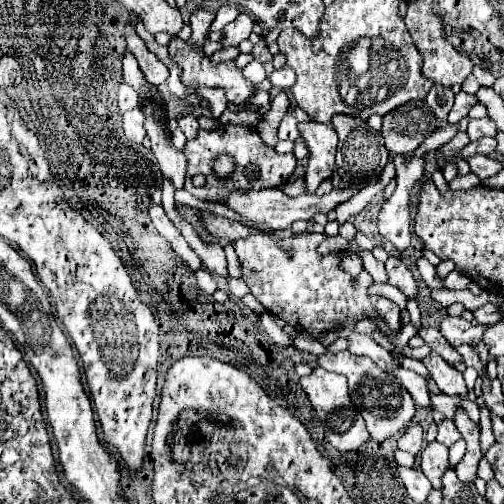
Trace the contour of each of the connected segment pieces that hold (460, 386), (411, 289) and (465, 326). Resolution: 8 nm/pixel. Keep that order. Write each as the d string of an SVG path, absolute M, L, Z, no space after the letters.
M430 353L422 359L422 363L426 365L430 377L436 381L438 389L446 395L458 395L464 397L466 395L466 385L464 385L464 377L460 371L456 371L450 363L446 363L442 357L438 357L438 353Z
M390 257L386 261L386 273L388 273L388 283L398 287L406 297L414 299L418 295L418 287L412 271L398 257Z
M446 317L440 323L440 333L444 339L456 349L462 343L472 343L472 341L482 341L486 327L474 325L470 321L464 321L462 317Z

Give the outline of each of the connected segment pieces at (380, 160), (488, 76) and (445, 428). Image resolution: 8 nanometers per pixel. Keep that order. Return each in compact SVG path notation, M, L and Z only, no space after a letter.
M334 115L330 125L338 133L338 155L336 155L336 171L344 183L360 183L360 181L374 181L380 177L384 165L388 163L390 155L384 147L384 137L374 131L366 121L350 115Z
M474 67L474 71L472 71L472 73L476 75L476 79L478 79L478 83L480 83L482 87L492 87L492 85L494 85L494 81L496 81L496 77L494 77L490 71L482 69L482 67Z
M444 419L444 421L438 423L438 437L436 437L438 443L444 443L446 447L450 447L458 439L460 439L460 433L458 433L458 429L456 429L456 425L454 425L452 419Z

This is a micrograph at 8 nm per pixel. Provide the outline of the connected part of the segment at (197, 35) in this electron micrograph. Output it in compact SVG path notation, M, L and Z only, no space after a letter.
M198 9L190 15L190 27L192 27L192 35L188 41L172 41L168 45L168 51L170 51L170 59L182 67L182 75L180 75L180 81L186 85L186 87L192 87L192 89L198 89L198 87L216 87L216 89L222 89L226 93L226 99L228 103L234 103L238 107L242 107L244 103L248 103L248 97L252 95L252 91L260 91L260 89L266 89L270 91L270 81L264 79L260 85L254 85L250 83L244 75L242 75L242 69L238 69L234 65L234 61L224 61L224 63L218 63L214 65L212 59L208 55L204 55L204 43L208 39L208 33L210 33L210 25L214 21L214 13L206 11L206 9Z

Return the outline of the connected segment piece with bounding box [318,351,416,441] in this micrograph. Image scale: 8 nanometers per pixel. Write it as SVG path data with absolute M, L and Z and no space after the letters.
M348 351L324 353L318 357L318 367L332 371L332 373L342 373L348 377L348 389L350 389L352 403L358 407L360 415L364 417L370 437L374 441L398 437L410 425L414 411L416 411L410 393L404 389L404 385L394 375L388 375L382 369L378 369L374 361L370 361L368 357L356 357Z

